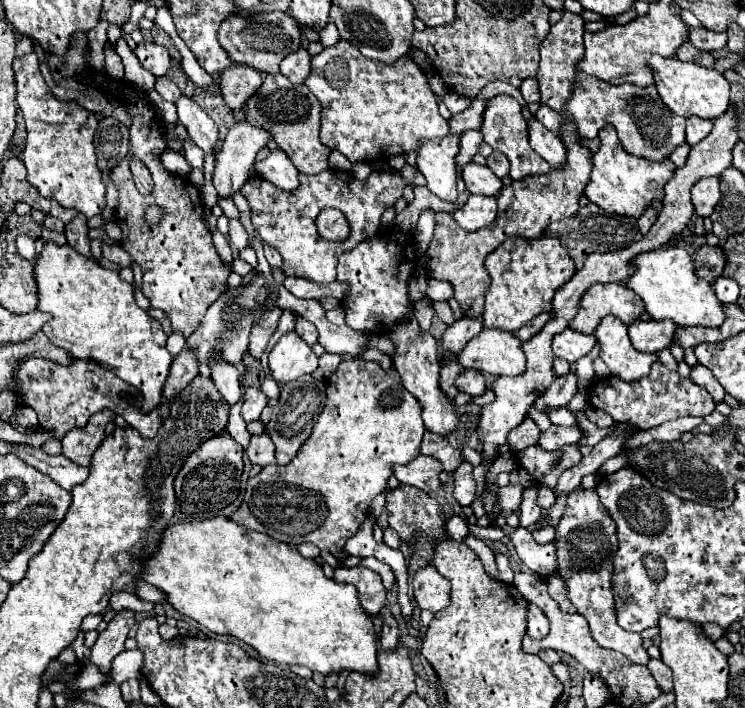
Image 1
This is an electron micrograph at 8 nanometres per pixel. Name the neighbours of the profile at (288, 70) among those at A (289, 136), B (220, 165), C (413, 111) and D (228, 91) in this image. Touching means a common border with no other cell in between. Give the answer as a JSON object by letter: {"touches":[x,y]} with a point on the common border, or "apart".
{"A":{"touches":[289,79]},"B":"apart","C":{"touches":[309,70]},"D":"apart"}

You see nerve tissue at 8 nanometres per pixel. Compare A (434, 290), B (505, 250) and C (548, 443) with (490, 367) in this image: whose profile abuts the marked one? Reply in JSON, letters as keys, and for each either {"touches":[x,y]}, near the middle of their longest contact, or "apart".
{"A":"apart","B":{"touches":[499,329]},"C":"apart"}

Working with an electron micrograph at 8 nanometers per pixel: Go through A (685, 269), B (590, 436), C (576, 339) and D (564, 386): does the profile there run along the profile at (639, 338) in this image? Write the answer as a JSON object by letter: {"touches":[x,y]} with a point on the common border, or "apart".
{"A":{"touches":[664,319]},"B":"apart","C":"apart","D":"apart"}

